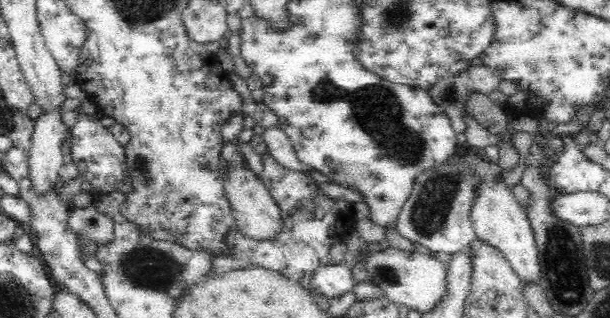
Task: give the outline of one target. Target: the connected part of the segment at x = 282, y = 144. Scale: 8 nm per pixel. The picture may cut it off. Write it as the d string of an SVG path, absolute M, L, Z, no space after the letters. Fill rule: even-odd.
M279 126L265 128L262 136L271 155L282 166L300 172L314 170L310 165L298 160L291 138Z

